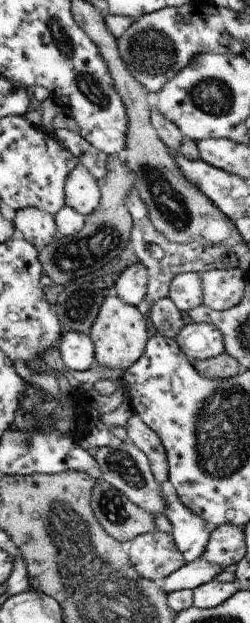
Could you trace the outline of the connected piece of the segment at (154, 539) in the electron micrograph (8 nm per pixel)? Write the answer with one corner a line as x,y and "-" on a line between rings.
155,530
140,534
129,545
131,564
147,580
160,582
186,563
172,534

